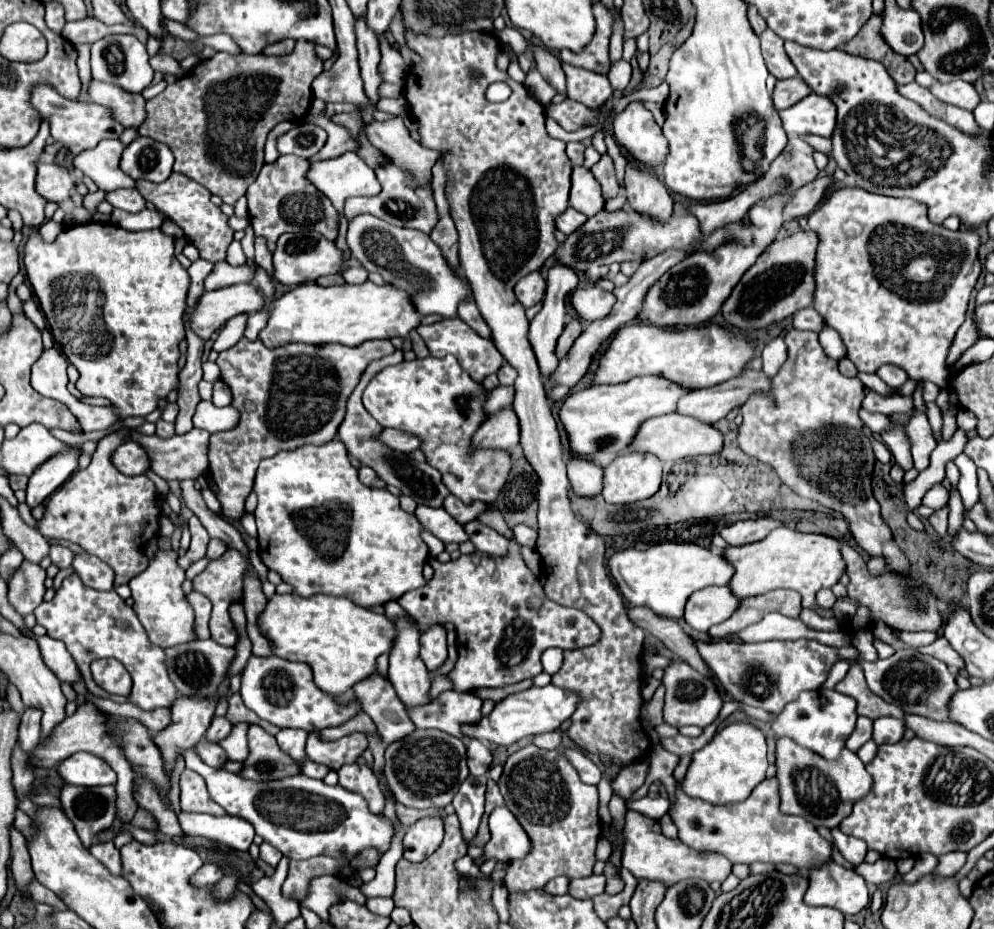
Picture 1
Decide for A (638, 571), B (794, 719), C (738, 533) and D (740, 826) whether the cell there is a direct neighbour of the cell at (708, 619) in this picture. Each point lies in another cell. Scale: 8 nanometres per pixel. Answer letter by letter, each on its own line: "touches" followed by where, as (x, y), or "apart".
A: touches (696, 591)
B: apart
C: apart
D: apart

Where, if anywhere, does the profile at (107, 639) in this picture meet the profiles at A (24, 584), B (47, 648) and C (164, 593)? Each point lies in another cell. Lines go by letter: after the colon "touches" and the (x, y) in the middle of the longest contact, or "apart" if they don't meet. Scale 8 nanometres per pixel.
A: touches (37, 607)
B: touches (67, 651)
C: touches (145, 630)

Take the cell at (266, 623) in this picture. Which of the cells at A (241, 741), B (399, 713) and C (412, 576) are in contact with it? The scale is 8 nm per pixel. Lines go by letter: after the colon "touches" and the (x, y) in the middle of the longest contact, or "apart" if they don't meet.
A: apart
B: touches (363, 680)
C: touches (334, 596)

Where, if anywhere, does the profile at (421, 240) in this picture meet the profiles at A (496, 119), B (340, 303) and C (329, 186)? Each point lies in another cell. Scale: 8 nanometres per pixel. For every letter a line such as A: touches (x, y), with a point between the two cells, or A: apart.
A: touches (468, 284)
B: touches (408, 294)
C: touches (345, 240)

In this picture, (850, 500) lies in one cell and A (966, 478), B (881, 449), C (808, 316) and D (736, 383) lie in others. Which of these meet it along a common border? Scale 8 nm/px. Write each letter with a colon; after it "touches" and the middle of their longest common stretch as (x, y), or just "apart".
A: apart
B: touches (872, 448)
C: touches (805, 330)
D: touches (752, 396)

